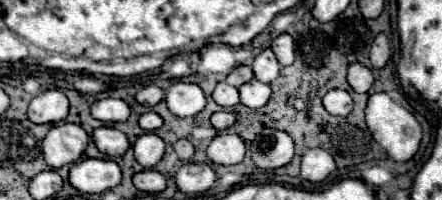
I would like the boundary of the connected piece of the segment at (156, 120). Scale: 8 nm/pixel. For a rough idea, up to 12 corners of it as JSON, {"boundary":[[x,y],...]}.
{"boundary":[[154,111],[140,115],[138,125],[144,131],[162,127],[162,117]]}

